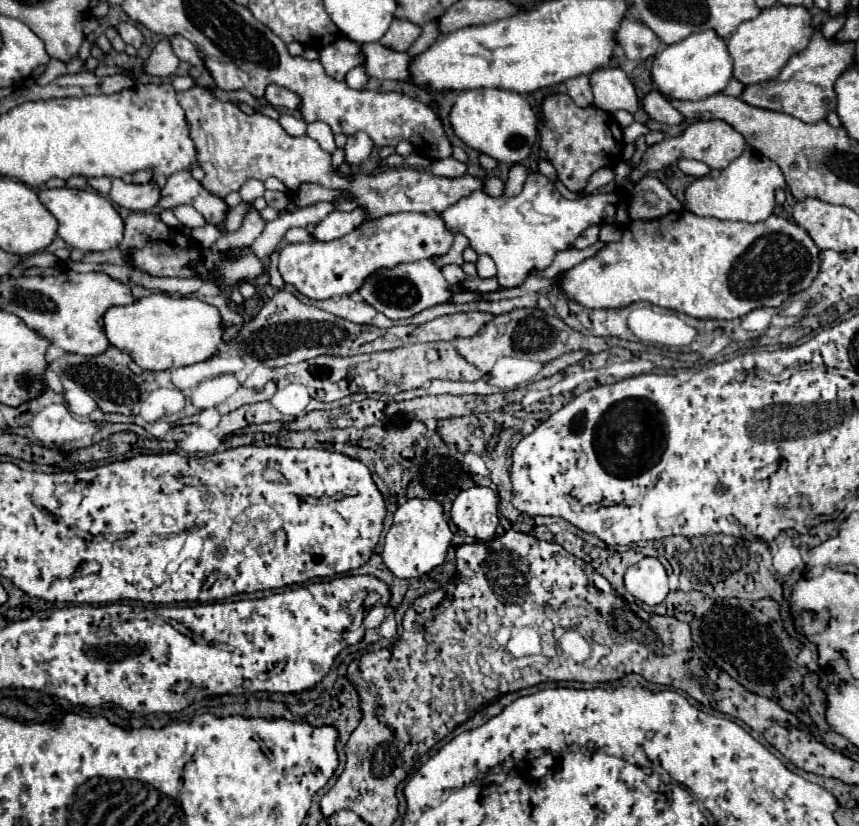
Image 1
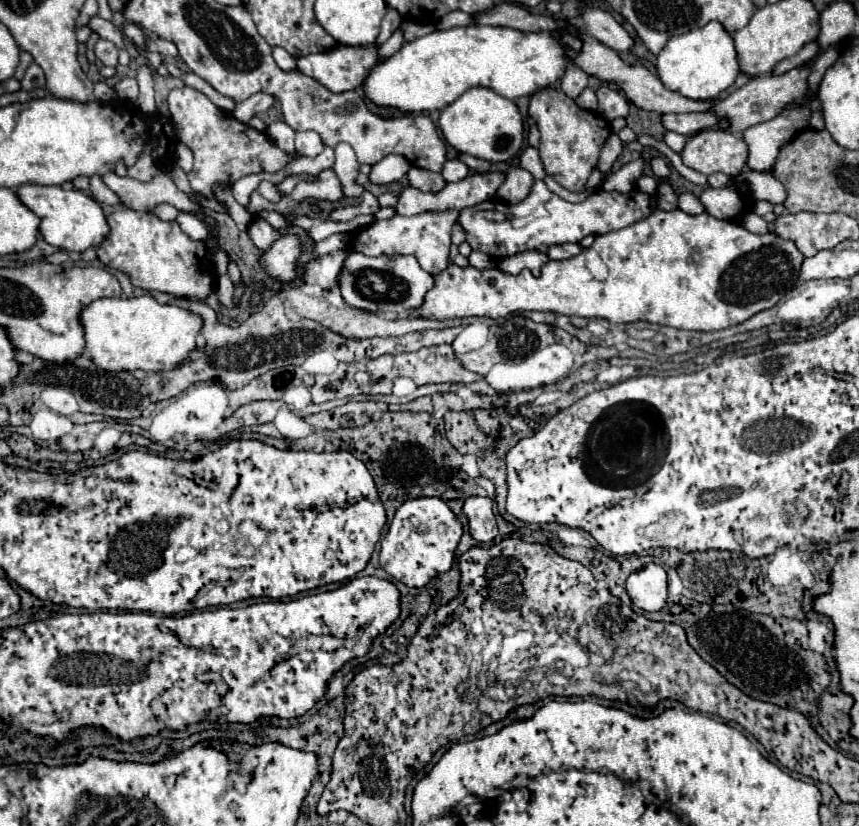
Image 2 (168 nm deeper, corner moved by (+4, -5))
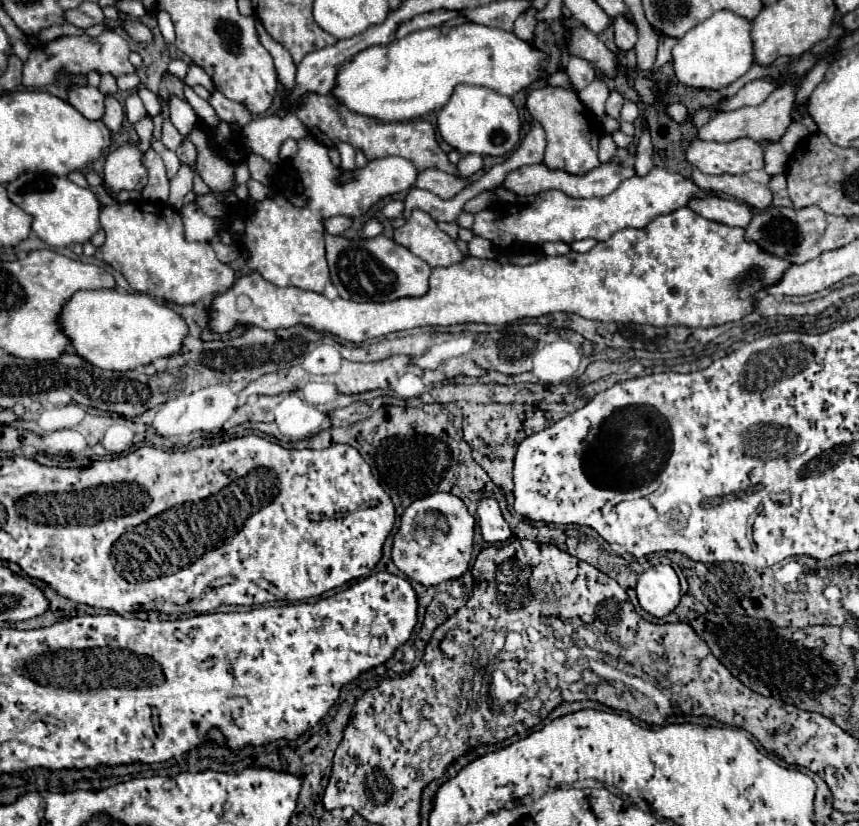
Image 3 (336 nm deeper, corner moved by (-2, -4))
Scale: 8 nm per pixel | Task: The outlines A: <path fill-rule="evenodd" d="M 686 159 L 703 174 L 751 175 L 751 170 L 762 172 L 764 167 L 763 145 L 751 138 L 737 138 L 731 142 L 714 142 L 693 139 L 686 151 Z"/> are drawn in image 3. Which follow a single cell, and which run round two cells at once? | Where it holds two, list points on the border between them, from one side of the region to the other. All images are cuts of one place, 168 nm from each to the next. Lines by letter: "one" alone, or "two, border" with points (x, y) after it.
A: one

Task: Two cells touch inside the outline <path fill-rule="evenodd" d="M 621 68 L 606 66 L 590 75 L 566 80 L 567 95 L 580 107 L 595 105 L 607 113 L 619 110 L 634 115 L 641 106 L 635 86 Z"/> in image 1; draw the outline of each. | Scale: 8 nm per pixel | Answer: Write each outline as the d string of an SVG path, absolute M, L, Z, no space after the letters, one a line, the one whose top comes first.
M606 66L590 74L594 105L607 113L619 110L634 115L641 106L635 86L621 68Z
M590 75L576 76L566 80L567 95L573 100L574 104L580 107L594 105L594 96L590 85Z

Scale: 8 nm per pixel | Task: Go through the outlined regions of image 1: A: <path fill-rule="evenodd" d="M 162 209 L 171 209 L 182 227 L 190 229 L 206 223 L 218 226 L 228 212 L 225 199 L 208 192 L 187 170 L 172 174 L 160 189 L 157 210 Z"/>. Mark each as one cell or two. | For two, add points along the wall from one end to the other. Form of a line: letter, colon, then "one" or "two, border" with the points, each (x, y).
A: two, border (173, 210), (177, 205), (192, 205), (206, 222)

